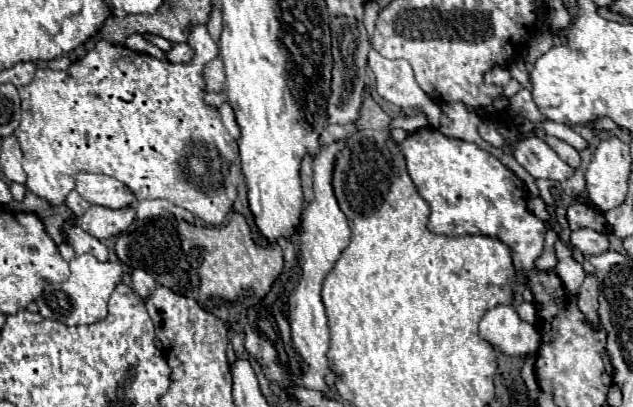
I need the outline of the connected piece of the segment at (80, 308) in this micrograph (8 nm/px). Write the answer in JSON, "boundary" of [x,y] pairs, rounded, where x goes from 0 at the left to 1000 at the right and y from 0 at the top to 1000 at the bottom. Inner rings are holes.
{"boundary":[[[145,624],[120,629],[111,644],[111,683],[95,698],[98,722],[76,722],[76,708],[57,732],[60,762],[70,781],[98,791],[104,801],[130,801],[148,796],[167,781],[167,752],[177,713],[193,688],[193,654],[183,644],[155,644]]]}

